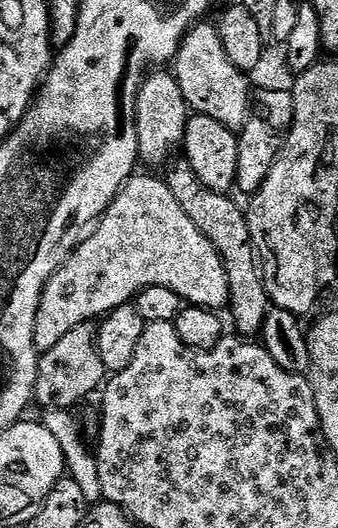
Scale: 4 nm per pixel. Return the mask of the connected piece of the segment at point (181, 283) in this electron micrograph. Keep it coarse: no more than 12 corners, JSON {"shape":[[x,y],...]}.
{"shape":[[131,175],[48,281],[38,352],[152,285],[227,306],[212,241]]}

